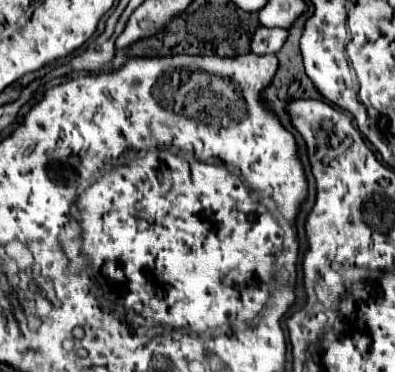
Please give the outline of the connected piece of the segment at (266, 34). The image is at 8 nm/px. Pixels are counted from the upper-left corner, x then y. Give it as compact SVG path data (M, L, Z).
M261 26L259 32L253 36L253 52L255 54L277 54L287 42L287 36L289 36L287 30Z

